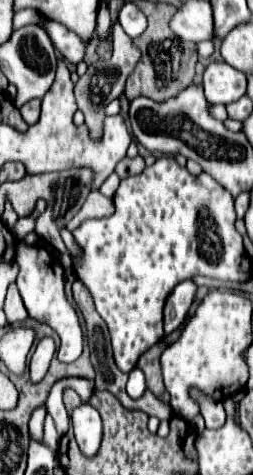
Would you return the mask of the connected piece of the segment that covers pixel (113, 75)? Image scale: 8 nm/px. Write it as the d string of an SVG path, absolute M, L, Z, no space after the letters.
M115 21L111 27L111 41L113 41L113 57L109 61L97 61L91 63L87 73L83 77L79 77L77 85L75 85L75 99L79 109L85 115L85 125L89 129L89 135L93 141L101 141L103 137L103 121L105 121L105 107L121 97L125 93L125 81L127 77L133 73L133 67L137 67L137 63L141 61L141 49L133 43L133 39L123 31L121 23Z

